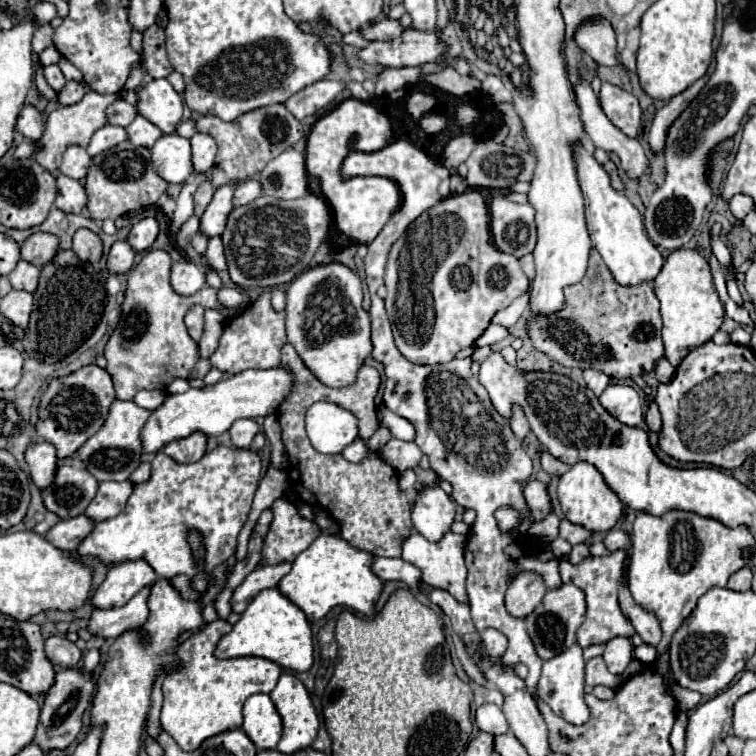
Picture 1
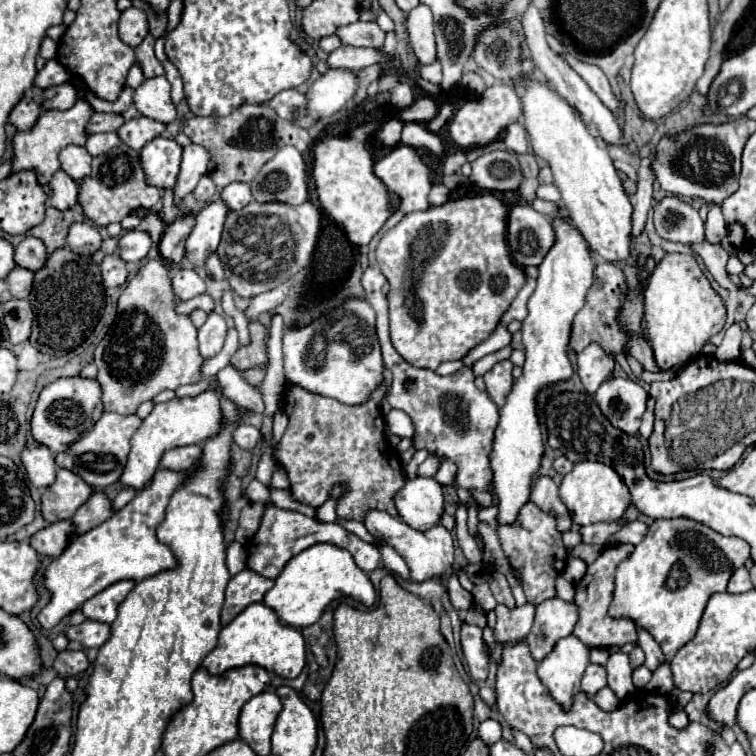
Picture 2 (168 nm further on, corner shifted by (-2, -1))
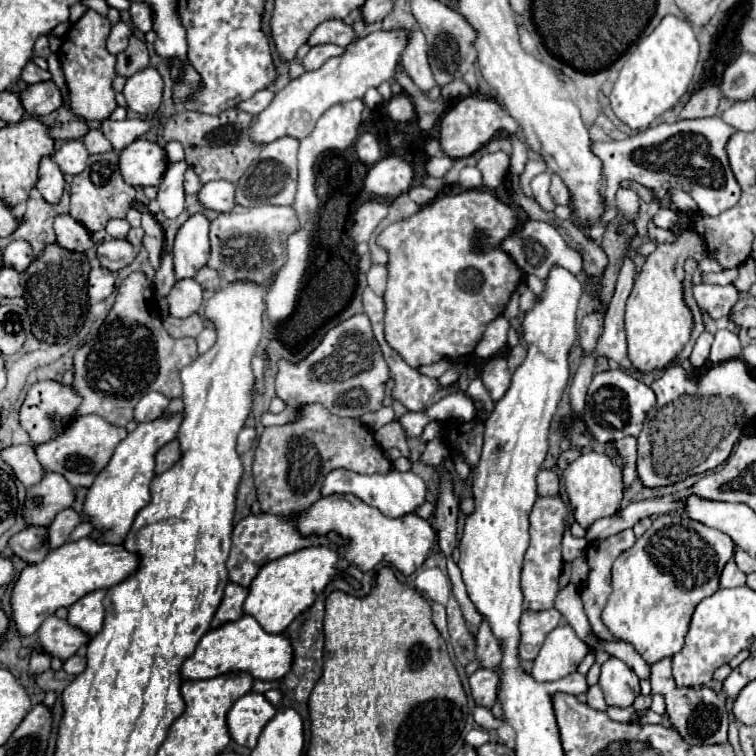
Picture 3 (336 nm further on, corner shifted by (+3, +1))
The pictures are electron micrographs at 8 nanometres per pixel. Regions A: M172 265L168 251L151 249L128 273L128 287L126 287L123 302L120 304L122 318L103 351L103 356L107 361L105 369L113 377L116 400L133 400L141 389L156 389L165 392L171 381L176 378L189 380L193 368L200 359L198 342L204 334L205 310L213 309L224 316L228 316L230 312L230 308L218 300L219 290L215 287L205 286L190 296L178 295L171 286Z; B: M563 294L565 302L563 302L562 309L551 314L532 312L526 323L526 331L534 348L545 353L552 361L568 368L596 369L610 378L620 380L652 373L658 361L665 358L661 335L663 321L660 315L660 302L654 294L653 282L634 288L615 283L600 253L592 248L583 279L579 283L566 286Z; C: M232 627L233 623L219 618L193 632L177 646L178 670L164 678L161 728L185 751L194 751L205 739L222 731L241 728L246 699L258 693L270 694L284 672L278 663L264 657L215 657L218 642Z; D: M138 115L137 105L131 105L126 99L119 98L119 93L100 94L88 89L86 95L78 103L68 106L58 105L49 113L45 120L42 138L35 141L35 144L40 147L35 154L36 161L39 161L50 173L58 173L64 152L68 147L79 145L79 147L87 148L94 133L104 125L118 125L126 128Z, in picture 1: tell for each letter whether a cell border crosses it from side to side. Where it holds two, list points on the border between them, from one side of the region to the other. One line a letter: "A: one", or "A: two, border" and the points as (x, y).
A: two, border (205, 309), (200, 304), (194, 303), (186, 310), (183, 319), (186, 332), (197, 342)
B: one
C: one
D: two, border (118, 97), (106, 109), (108, 123)

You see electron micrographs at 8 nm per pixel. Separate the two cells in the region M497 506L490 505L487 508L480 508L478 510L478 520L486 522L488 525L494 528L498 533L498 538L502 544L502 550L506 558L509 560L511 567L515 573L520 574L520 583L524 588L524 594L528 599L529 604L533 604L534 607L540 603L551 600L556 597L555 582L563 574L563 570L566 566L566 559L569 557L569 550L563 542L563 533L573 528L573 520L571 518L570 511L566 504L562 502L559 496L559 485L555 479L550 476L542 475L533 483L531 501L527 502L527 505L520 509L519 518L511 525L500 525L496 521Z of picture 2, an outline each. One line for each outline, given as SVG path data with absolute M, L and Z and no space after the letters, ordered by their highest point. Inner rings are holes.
M542 475L533 483L531 501L549 514L555 516L557 528L566 533L573 528L573 520L566 504L559 496L559 485L550 476Z
M534 502L520 509L519 518L511 525L500 525L496 521L497 506L490 505L478 510L478 520L486 522L498 533L502 550L515 573L520 574L520 583L529 604L534 607L556 597L555 582L563 574L569 550L563 542L563 532L557 528L554 515L540 510Z

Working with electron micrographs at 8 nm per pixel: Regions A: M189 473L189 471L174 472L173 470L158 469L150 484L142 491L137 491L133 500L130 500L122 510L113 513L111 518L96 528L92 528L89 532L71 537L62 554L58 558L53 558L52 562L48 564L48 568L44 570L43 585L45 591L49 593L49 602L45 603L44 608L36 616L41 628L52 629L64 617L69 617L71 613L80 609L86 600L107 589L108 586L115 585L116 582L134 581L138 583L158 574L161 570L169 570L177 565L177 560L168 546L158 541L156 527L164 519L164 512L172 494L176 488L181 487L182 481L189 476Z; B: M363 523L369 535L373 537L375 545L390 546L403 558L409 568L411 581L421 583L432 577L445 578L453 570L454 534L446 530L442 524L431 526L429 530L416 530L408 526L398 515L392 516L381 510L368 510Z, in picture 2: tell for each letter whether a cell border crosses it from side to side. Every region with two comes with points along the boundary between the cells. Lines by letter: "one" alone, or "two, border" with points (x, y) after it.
A: one
B: one

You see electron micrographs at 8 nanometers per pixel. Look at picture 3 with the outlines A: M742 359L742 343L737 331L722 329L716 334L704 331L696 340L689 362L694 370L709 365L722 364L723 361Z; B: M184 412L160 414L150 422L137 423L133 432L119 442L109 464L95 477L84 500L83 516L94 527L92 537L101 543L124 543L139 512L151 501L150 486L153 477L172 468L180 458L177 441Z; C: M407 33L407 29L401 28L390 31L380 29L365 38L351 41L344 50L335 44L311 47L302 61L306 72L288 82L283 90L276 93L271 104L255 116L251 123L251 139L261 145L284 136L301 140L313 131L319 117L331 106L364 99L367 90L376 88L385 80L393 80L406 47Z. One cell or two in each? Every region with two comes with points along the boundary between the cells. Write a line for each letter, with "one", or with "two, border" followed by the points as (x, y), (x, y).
A: two, border (714, 335), (707, 357), (708, 363)
B: two, border (176, 439), (166, 443), (156, 453), (153, 469), (155, 475)
C: two, border (343, 50), (338, 55), (329, 57), (320, 66), (306, 71)

